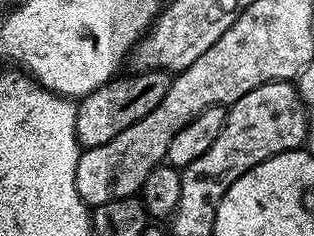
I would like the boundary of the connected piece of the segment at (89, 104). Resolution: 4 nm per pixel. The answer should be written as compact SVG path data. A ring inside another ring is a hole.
M134 72L130 76L121 75L109 80L104 86L92 90L92 94L81 97L77 101L76 138L83 149L104 146L104 142L112 142L116 134L124 134L132 122L140 122L144 114L152 114L164 94L168 94L172 76L169 72Z

